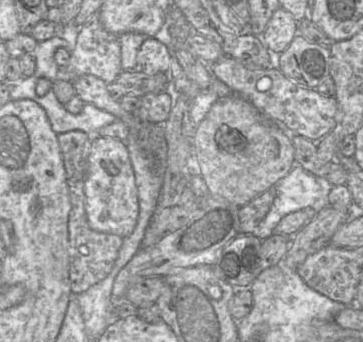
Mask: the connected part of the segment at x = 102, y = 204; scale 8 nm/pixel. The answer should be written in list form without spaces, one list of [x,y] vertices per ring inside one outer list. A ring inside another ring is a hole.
[[[94,135],[84,182],[85,212],[96,232],[126,238],[132,234],[139,215],[138,192],[125,141]]]

